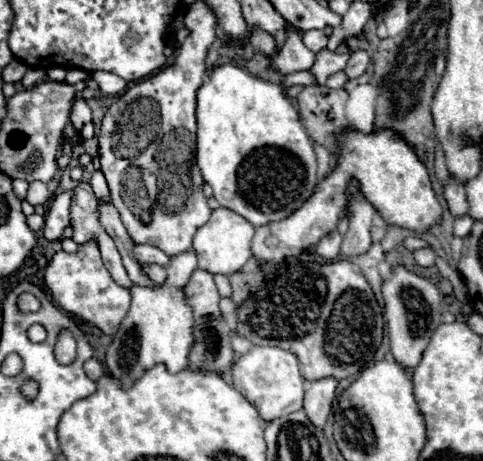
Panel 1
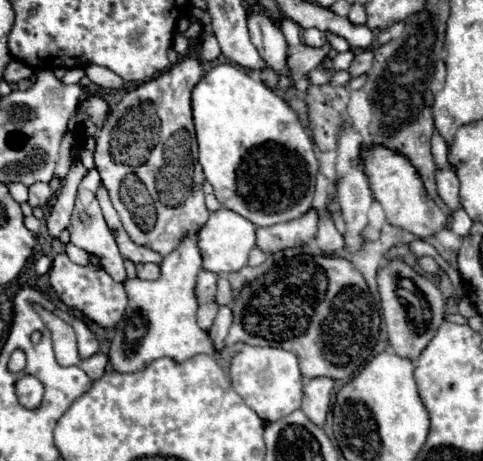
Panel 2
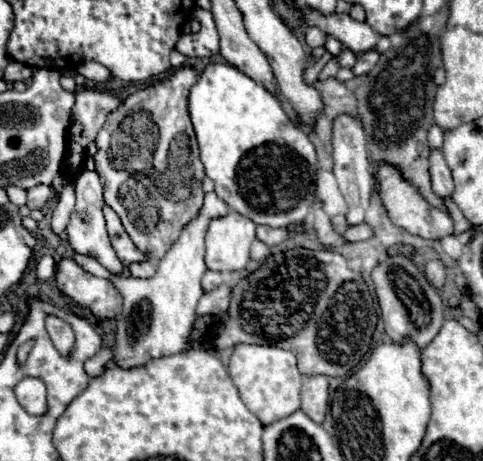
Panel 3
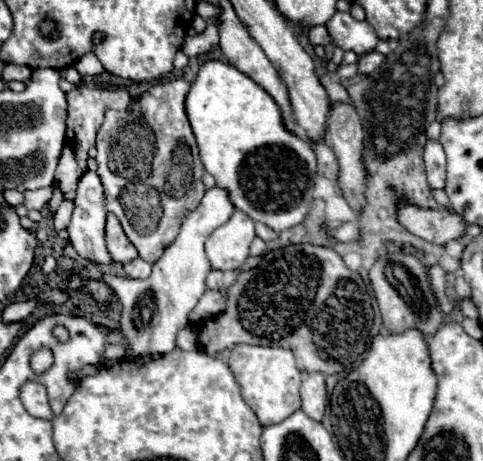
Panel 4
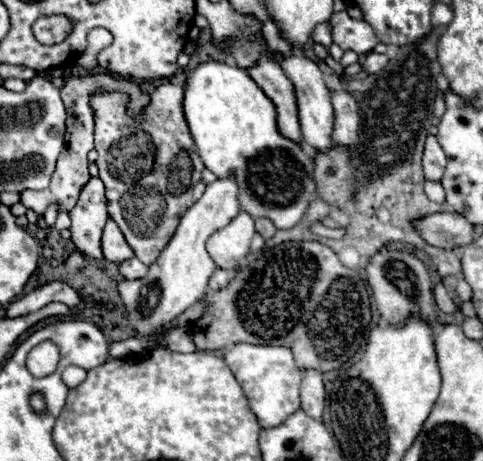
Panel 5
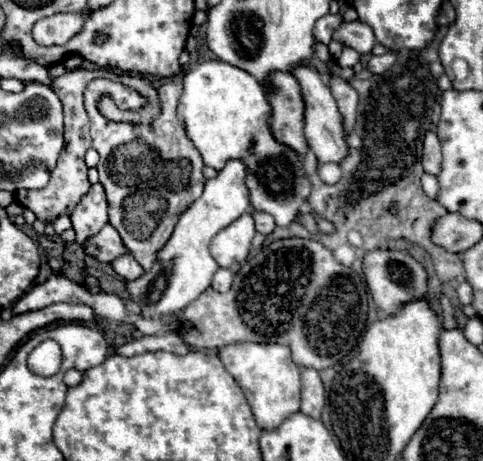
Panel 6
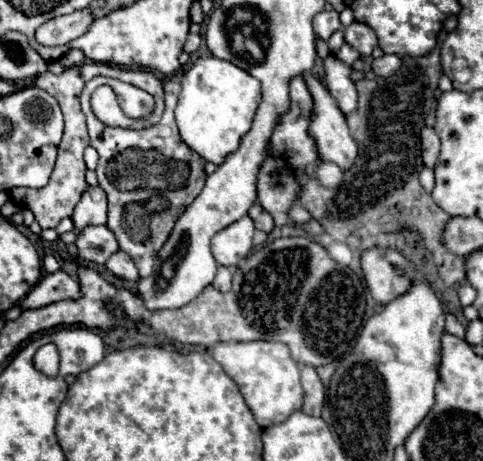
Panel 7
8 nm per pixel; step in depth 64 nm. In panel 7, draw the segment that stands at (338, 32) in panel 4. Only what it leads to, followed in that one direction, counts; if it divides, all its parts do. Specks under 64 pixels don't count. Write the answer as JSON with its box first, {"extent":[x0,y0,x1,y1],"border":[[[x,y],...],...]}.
{"extent":[344,22,378,56],"border":[[[352,22],[346,30],[344,30],[344,38],[348,44],[352,44],[360,56],[370,56],[374,46],[378,44],[378,38],[374,34],[372,28],[368,28],[366,24],[360,24],[360,22]]]}

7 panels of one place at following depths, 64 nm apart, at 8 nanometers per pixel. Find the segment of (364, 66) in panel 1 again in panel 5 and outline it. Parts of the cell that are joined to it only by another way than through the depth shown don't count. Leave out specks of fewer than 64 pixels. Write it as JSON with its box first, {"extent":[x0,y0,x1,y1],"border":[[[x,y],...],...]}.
{"extent":[362,52,388,74],"border":[[[370,52],[368,54],[368,58],[366,58],[366,62],[362,64],[362,68],[366,70],[366,72],[370,72],[370,74],[376,74],[376,72],[380,72],[382,68],[384,68],[384,64],[388,64],[388,56],[386,54],[376,54],[376,52]]]}

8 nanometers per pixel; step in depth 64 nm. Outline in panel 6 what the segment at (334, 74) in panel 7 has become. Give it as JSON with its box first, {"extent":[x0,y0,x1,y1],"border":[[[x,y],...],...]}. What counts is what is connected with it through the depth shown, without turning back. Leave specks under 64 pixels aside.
{"extent":[330,74,358,132],"border":[[[332,74],[330,80],[330,90],[332,96],[338,102],[338,110],[344,116],[344,128],[346,132],[350,132],[354,128],[354,120],[356,120],[356,106],[358,106],[358,94],[356,90],[350,86],[348,80],[344,80],[338,74]]]}

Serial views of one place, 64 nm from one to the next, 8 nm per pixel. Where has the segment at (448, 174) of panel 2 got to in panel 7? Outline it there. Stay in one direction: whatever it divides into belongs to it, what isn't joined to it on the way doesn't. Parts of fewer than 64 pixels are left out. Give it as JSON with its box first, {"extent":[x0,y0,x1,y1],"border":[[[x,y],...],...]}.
{"extent":[420,126,440,168],"border":[[[424,126],[420,130],[420,140],[422,140],[422,160],[424,160],[424,166],[434,168],[438,152],[440,152],[440,138],[436,136],[434,128]]]}

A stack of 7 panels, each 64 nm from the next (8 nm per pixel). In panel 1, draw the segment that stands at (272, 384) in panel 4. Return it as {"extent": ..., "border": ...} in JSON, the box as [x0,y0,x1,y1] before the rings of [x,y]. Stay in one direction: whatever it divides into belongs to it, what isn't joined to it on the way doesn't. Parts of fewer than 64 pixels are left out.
{"extent":[232,346,314,422],"border":[[[256,346],[232,364],[232,382],[234,388],[258,410],[258,414],[266,422],[270,422],[304,408],[304,394],[314,381],[300,376],[300,360],[298,356],[294,356],[294,352],[270,346]]]}

